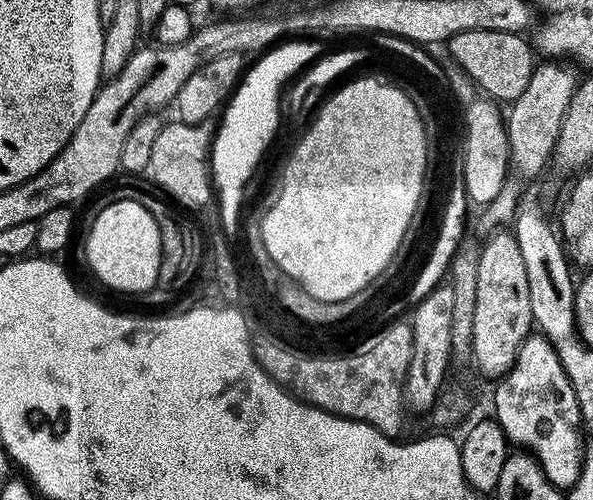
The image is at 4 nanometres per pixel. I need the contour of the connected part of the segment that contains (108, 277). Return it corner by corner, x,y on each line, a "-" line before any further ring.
138,198
119,199
116,203
111,203
108,207
103,207
99,211
99,216
91,223
91,232
87,235
87,263
91,266
91,271
107,287
112,287
115,291
147,291
151,286
159,283
159,266
161,265
161,233
157,233
157,221
153,221
153,213

